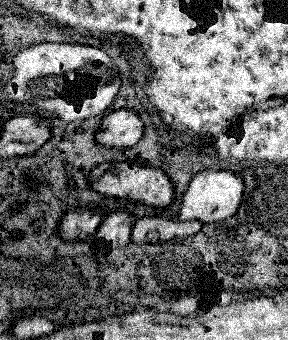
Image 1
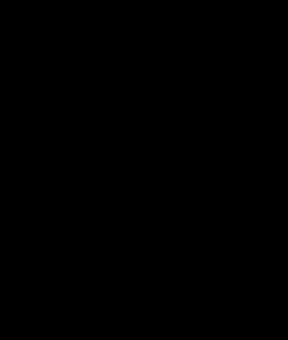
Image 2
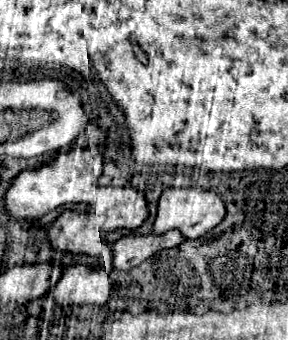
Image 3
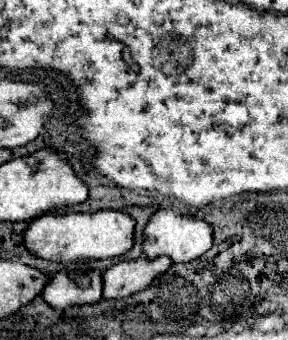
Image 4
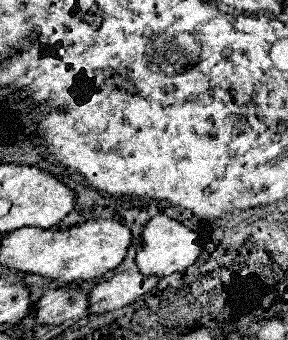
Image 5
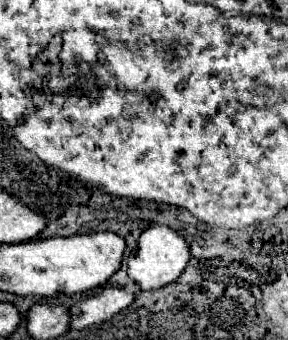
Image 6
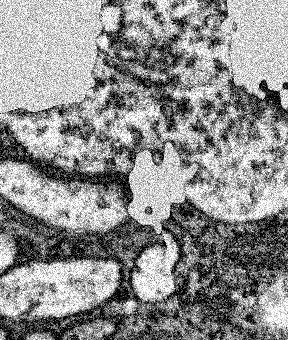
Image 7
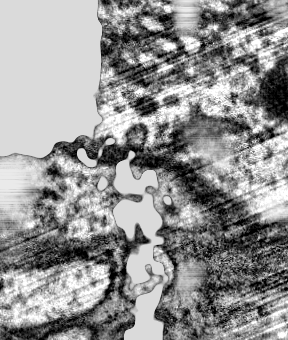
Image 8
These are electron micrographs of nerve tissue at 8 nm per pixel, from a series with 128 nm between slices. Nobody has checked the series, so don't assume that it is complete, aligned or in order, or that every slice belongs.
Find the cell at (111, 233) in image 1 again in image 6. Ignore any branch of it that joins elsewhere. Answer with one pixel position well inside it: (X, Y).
(45, 323)

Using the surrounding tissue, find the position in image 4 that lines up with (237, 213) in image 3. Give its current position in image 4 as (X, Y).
(237, 226)

